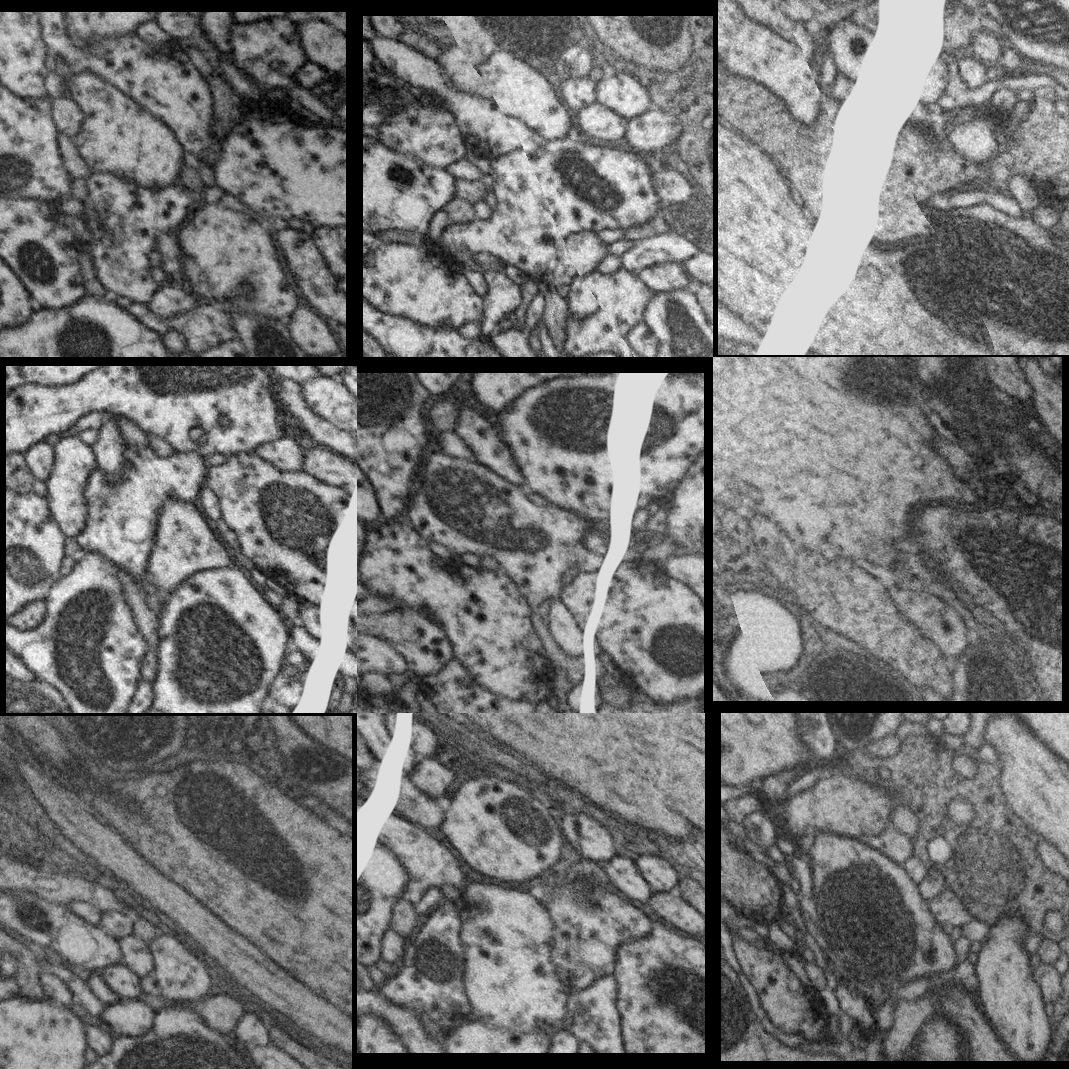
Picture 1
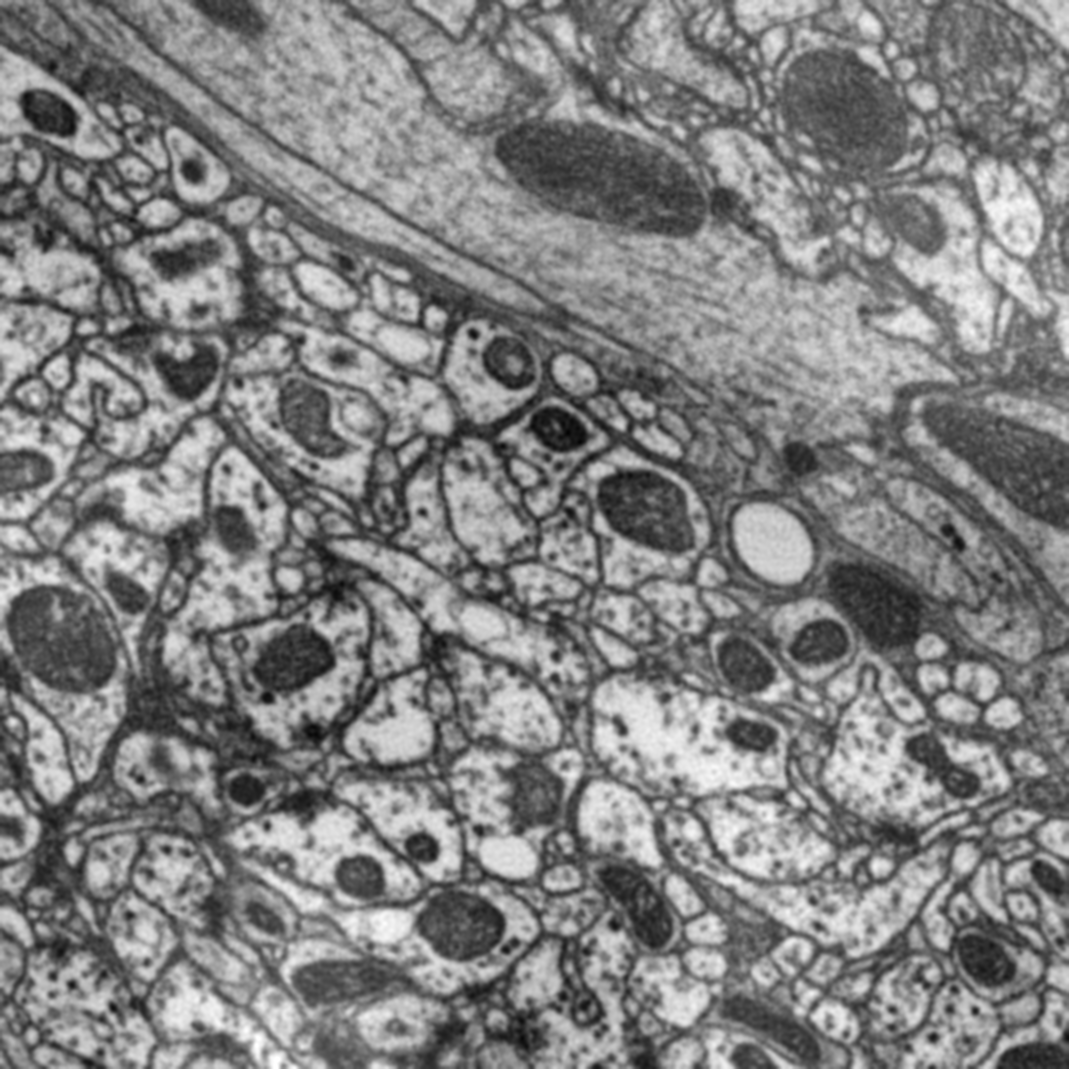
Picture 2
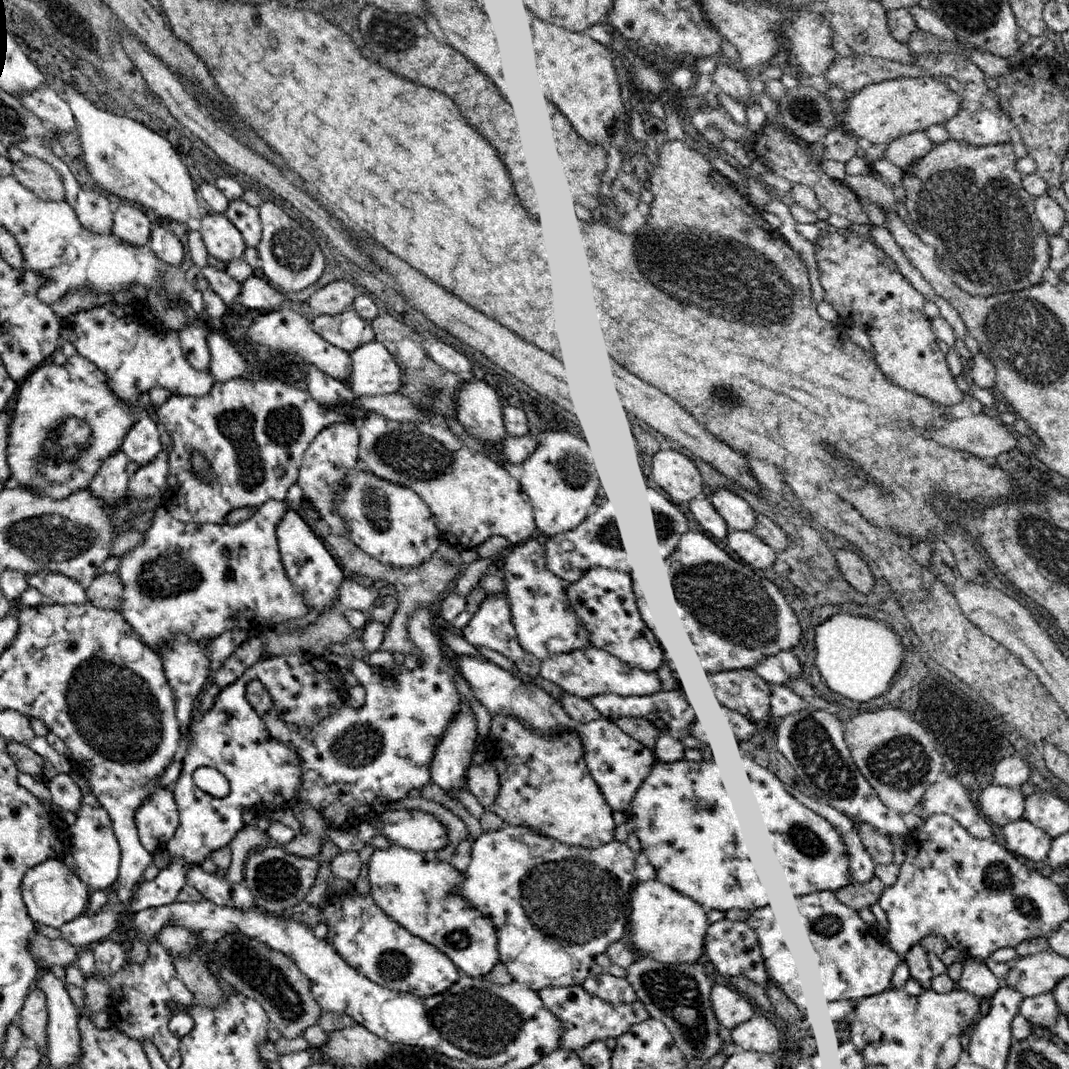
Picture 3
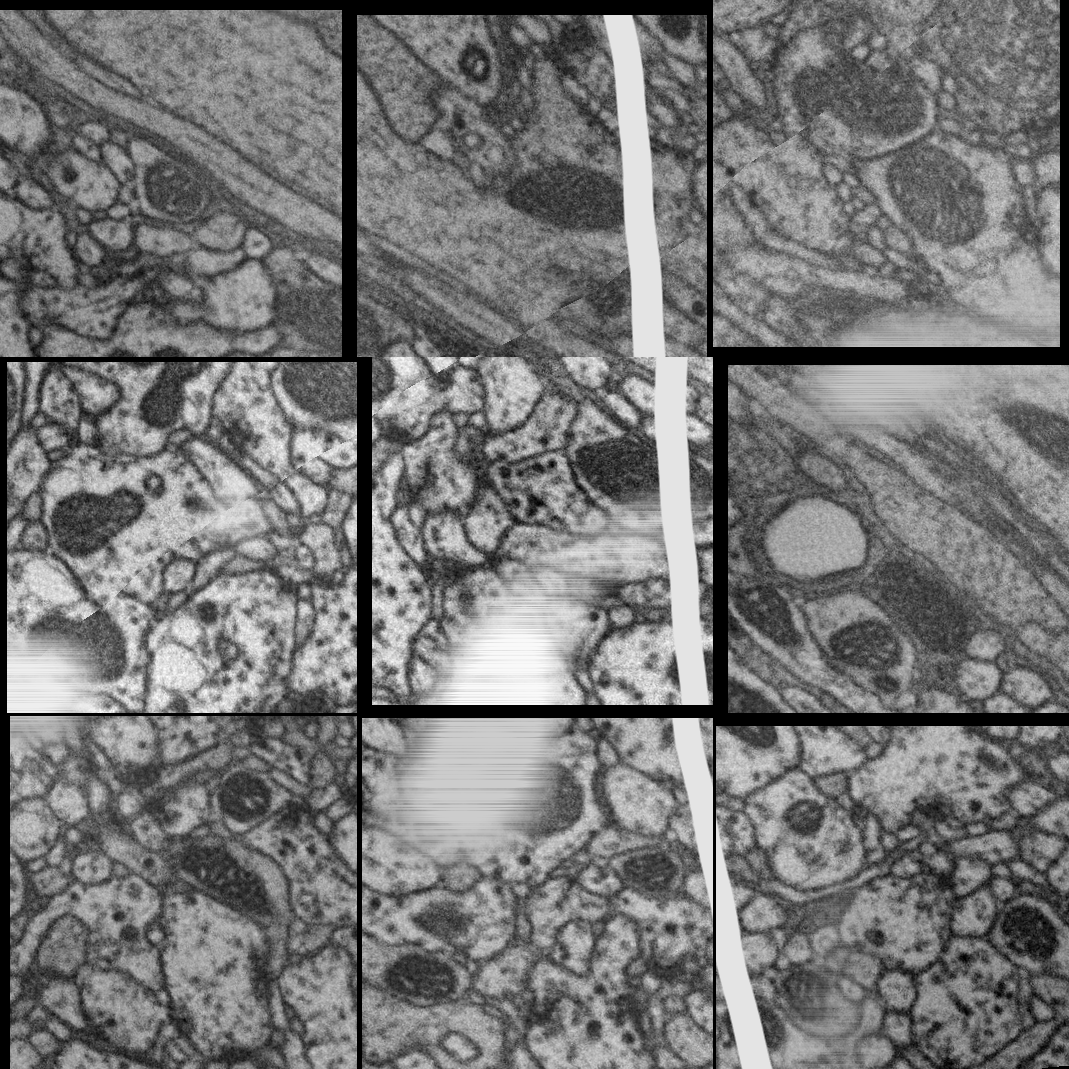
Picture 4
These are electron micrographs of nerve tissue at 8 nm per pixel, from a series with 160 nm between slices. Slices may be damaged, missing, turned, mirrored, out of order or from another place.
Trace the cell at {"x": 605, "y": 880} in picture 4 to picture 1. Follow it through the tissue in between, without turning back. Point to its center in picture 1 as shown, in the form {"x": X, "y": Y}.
{"x": 169, "y": 301}

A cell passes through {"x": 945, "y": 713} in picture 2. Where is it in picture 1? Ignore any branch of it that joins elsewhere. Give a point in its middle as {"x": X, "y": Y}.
{"x": 596, "y": 120}

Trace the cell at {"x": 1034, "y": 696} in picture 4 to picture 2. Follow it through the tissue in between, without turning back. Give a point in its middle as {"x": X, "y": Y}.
{"x": 980, "y": 679}

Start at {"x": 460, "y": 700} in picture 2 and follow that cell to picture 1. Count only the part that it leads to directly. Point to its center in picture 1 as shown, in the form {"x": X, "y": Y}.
{"x": 118, "y": 137}

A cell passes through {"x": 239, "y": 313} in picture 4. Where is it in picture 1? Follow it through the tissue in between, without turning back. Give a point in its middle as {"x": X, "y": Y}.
{"x": 332, "y": 400}

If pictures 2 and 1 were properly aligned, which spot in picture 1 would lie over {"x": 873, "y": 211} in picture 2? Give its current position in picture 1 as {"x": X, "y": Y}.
{"x": 889, "y": 1028}

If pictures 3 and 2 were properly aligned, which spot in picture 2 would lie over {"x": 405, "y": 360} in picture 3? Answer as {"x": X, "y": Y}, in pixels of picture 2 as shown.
{"x": 329, "y": 270}

